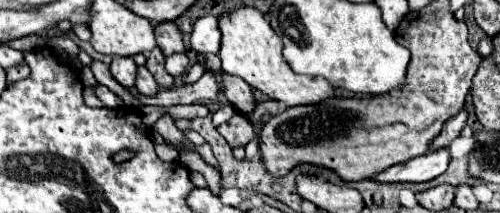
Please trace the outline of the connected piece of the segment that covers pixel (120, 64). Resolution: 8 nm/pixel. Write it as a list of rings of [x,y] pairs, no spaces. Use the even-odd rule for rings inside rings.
[[[112,56],[110,64],[112,76],[122,84],[122,86],[134,86],[136,78],[136,62],[130,56]]]

